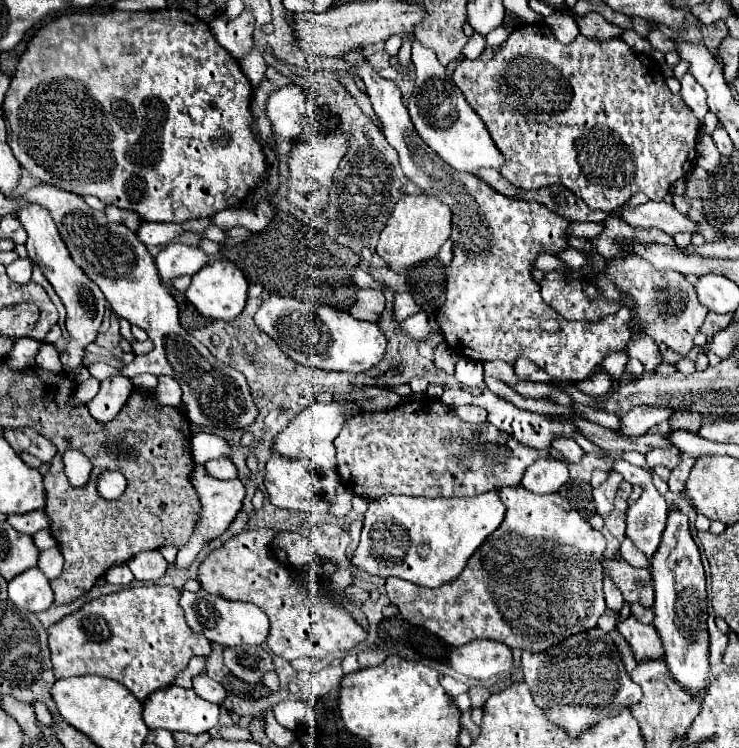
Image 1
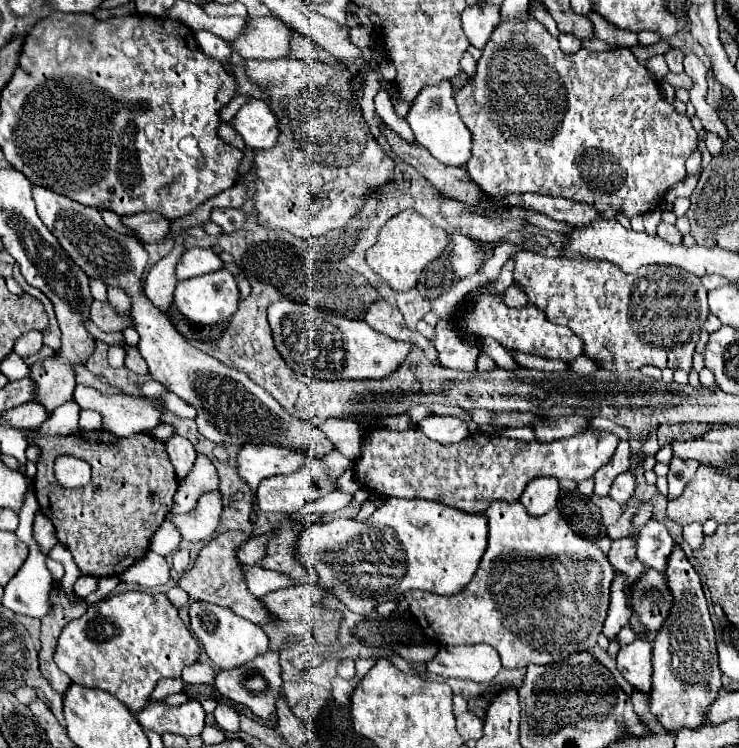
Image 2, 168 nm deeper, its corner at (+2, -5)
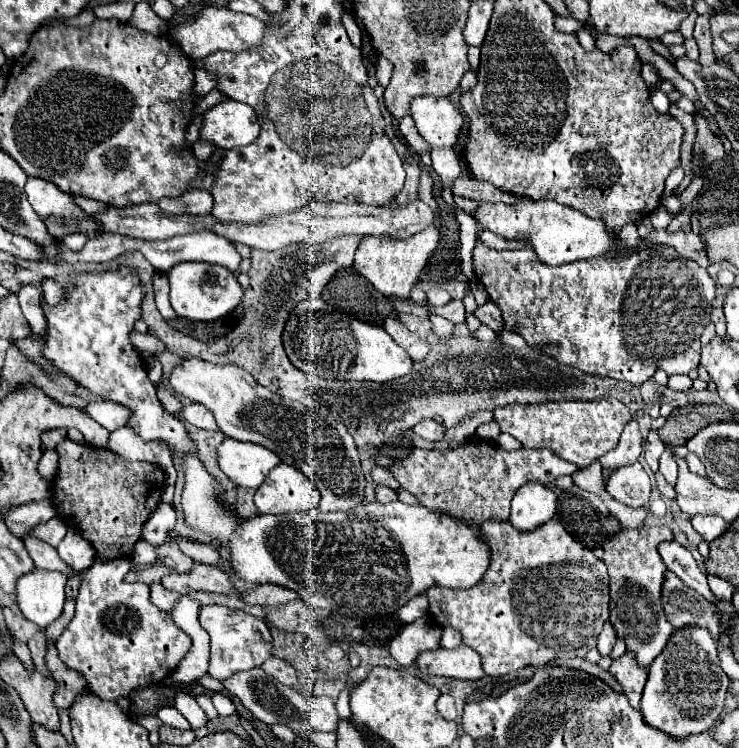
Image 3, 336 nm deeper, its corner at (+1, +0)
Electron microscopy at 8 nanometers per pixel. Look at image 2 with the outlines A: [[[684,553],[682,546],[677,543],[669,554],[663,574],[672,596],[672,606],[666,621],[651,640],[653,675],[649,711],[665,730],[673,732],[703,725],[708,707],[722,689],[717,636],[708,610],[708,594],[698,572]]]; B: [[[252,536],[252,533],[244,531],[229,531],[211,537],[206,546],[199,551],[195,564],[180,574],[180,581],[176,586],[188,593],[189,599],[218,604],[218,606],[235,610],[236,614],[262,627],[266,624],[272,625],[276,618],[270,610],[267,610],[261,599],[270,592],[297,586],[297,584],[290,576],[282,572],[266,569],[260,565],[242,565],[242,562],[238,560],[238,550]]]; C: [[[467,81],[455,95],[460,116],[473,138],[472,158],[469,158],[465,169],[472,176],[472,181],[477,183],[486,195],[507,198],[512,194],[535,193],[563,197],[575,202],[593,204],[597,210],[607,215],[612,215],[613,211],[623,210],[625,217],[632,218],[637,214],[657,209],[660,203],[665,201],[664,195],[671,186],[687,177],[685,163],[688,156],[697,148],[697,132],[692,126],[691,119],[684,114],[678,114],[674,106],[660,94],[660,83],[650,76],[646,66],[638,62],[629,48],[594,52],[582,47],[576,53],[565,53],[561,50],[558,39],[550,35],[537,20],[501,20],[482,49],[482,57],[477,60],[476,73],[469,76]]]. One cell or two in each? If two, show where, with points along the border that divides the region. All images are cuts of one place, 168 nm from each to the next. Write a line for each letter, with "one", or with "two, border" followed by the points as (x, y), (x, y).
A: one
B: two, border (243, 565), (242, 571), (245, 574), (247, 589), (260, 599)
C: one

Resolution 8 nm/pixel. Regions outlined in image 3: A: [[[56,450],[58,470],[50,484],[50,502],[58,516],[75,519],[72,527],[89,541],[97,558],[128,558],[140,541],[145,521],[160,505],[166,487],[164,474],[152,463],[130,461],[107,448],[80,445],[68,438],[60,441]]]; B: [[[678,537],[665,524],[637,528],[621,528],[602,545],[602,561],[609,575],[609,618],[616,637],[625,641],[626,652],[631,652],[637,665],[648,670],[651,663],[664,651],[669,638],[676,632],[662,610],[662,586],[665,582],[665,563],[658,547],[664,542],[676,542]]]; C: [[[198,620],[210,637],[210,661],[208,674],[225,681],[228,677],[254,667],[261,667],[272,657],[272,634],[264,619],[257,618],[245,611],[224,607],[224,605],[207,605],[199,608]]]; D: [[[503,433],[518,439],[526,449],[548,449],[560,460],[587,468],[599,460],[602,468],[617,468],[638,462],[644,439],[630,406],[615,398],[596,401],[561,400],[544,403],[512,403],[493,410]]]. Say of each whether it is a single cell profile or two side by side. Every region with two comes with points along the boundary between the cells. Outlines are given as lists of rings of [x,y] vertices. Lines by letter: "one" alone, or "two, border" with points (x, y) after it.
A: one
B: one
C: one
D: two, border (632, 418), (624, 425), (616, 445), (597, 459)

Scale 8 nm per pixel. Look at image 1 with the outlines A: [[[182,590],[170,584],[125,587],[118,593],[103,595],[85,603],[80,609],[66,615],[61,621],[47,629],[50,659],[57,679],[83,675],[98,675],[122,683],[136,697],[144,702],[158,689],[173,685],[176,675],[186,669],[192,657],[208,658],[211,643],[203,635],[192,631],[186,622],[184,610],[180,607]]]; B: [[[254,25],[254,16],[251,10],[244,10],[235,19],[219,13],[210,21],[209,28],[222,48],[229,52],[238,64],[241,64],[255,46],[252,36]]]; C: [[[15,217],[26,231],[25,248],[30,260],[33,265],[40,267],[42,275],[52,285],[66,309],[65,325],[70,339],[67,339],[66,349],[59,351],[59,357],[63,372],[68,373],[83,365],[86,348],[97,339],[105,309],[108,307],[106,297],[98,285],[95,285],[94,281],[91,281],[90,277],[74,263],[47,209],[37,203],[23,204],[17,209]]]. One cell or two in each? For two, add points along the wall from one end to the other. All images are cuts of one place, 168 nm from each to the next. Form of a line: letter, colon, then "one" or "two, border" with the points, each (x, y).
A: one
B: one
C: one

